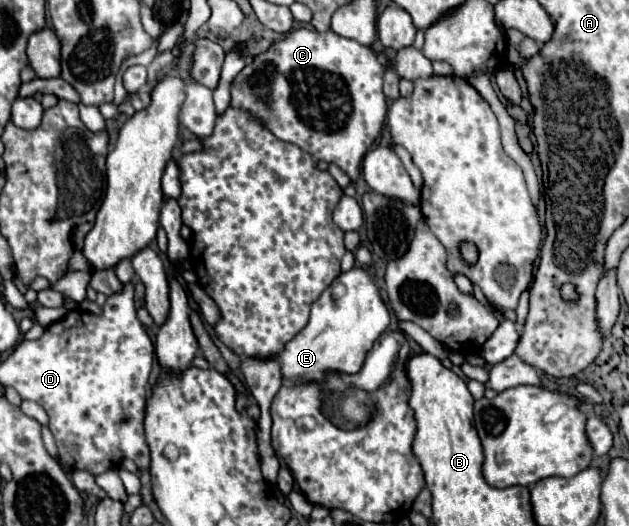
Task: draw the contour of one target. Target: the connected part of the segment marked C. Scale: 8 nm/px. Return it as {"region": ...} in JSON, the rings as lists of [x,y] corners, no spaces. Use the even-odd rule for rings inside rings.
{"region":[[[300,27],[274,41],[268,51],[256,55],[254,61],[234,77],[230,85],[230,107],[250,113],[280,141],[298,145],[314,159],[338,165],[354,185],[360,175],[364,155],[370,151],[384,125],[388,105],[382,93],[382,77],[384,67],[370,47],[360,45],[354,39],[340,37],[332,31],[320,33],[316,29]]]}

